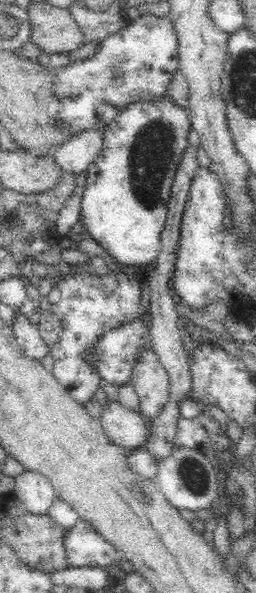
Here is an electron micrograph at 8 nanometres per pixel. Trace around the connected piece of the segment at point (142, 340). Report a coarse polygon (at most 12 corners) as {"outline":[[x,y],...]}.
{"outline":[[148,316],[106,331],[89,351],[104,384],[129,384],[152,351]]}

